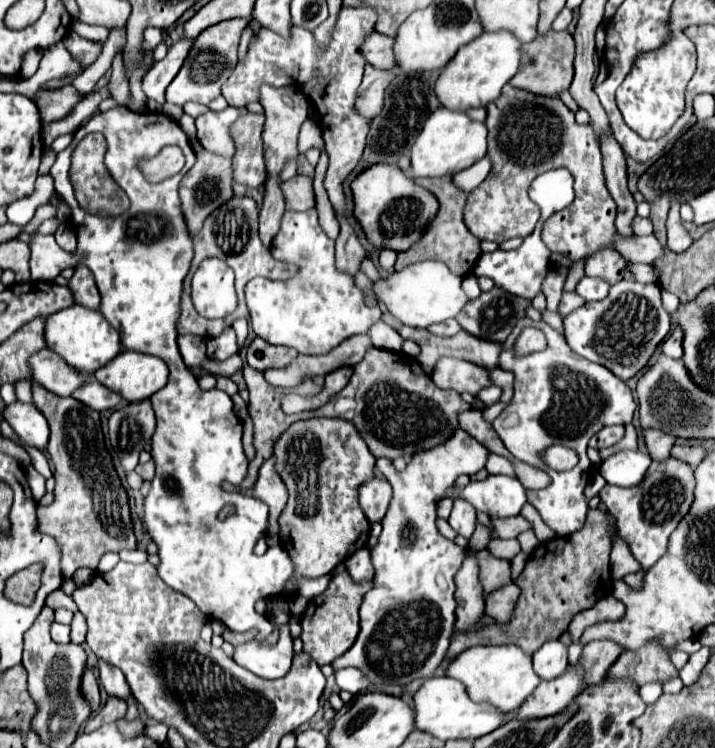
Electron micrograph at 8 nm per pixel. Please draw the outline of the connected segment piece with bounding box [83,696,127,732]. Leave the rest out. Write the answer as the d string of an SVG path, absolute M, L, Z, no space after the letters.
M109 696L107 702L105 702L105 706L103 706L99 712L95 712L95 714L89 716L83 732L93 732L93 730L97 730L99 726L103 726L103 724L107 724L107 722L115 722L115 720L123 718L123 716L125 716L125 710L127 710L125 700Z

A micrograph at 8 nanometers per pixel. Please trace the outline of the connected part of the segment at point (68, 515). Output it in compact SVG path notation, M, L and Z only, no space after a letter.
M33 382L33 402L49 420L51 438L47 450L55 466L55 500L51 506L37 510L39 530L55 538L61 550L63 572L75 572L79 568L95 570L105 552L119 552L121 548L133 550L137 544L129 518L127 492L121 486L103 444L99 412L75 398L57 396L37 382Z

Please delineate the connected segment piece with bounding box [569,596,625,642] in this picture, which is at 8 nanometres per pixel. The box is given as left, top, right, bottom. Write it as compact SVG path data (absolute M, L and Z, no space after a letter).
M605 596L601 598L601 602L597 602L593 608L583 610L581 614L577 614L573 618L573 622L569 624L569 632L573 642L579 640L579 636L583 634L583 630L595 622L603 622L603 620L621 620L625 614L625 606L613 598L613 596Z

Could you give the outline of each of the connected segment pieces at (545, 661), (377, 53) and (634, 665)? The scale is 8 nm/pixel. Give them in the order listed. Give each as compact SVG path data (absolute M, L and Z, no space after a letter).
M549 640L533 654L533 668L541 680L557 678L567 666L567 646L561 640Z
M373 32L361 46L361 52L369 64L373 64L381 70L393 70L393 68L397 68L397 60L393 54L393 42L395 42L395 38Z
M651 642L637 652L623 652L607 672L607 680L629 678L639 688L649 682L663 684L675 676L679 676L677 668L671 664L669 656L657 646L657 642Z

